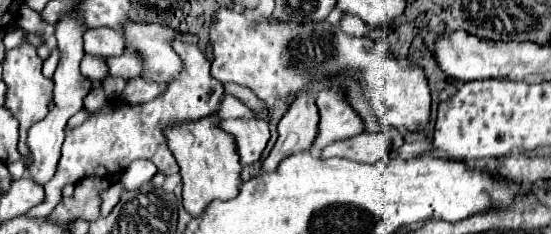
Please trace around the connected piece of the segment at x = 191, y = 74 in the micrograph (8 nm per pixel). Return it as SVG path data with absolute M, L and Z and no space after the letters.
M174 42L174 50L184 60L184 72L174 78L164 94L154 98L152 102L144 104L122 104L112 102L102 108L100 112L92 114L84 124L76 128L66 128L66 140L62 144L62 158L58 162L58 170L54 178L44 186L46 198L34 206L28 216L50 216L54 206L62 200L62 188L66 184L76 184L86 176L102 176L112 178L114 174L126 170L126 166L136 158L152 160L158 166L158 172L162 174L176 174L178 164L174 162L174 156L170 154L170 148L166 148L166 136L164 130L172 128L176 124L194 122L198 118L210 116L218 110L220 96L224 94L222 84L211 74L211 62L204 56L204 52L198 50L196 44L184 44Z

